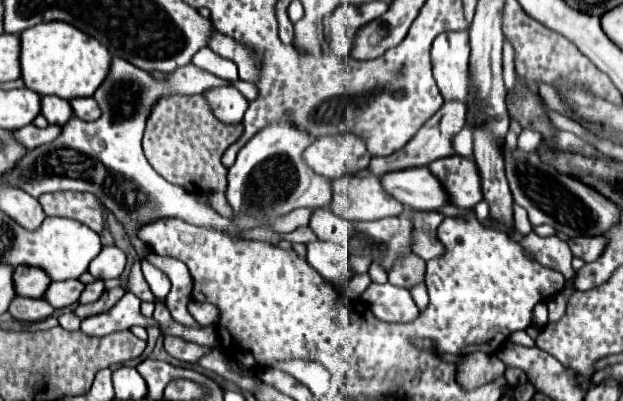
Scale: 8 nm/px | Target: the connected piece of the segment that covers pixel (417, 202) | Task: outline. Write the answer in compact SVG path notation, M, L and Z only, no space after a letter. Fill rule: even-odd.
M428 167L390 171L380 177L380 183L396 201L416 211L432 211L448 203L444 187Z

